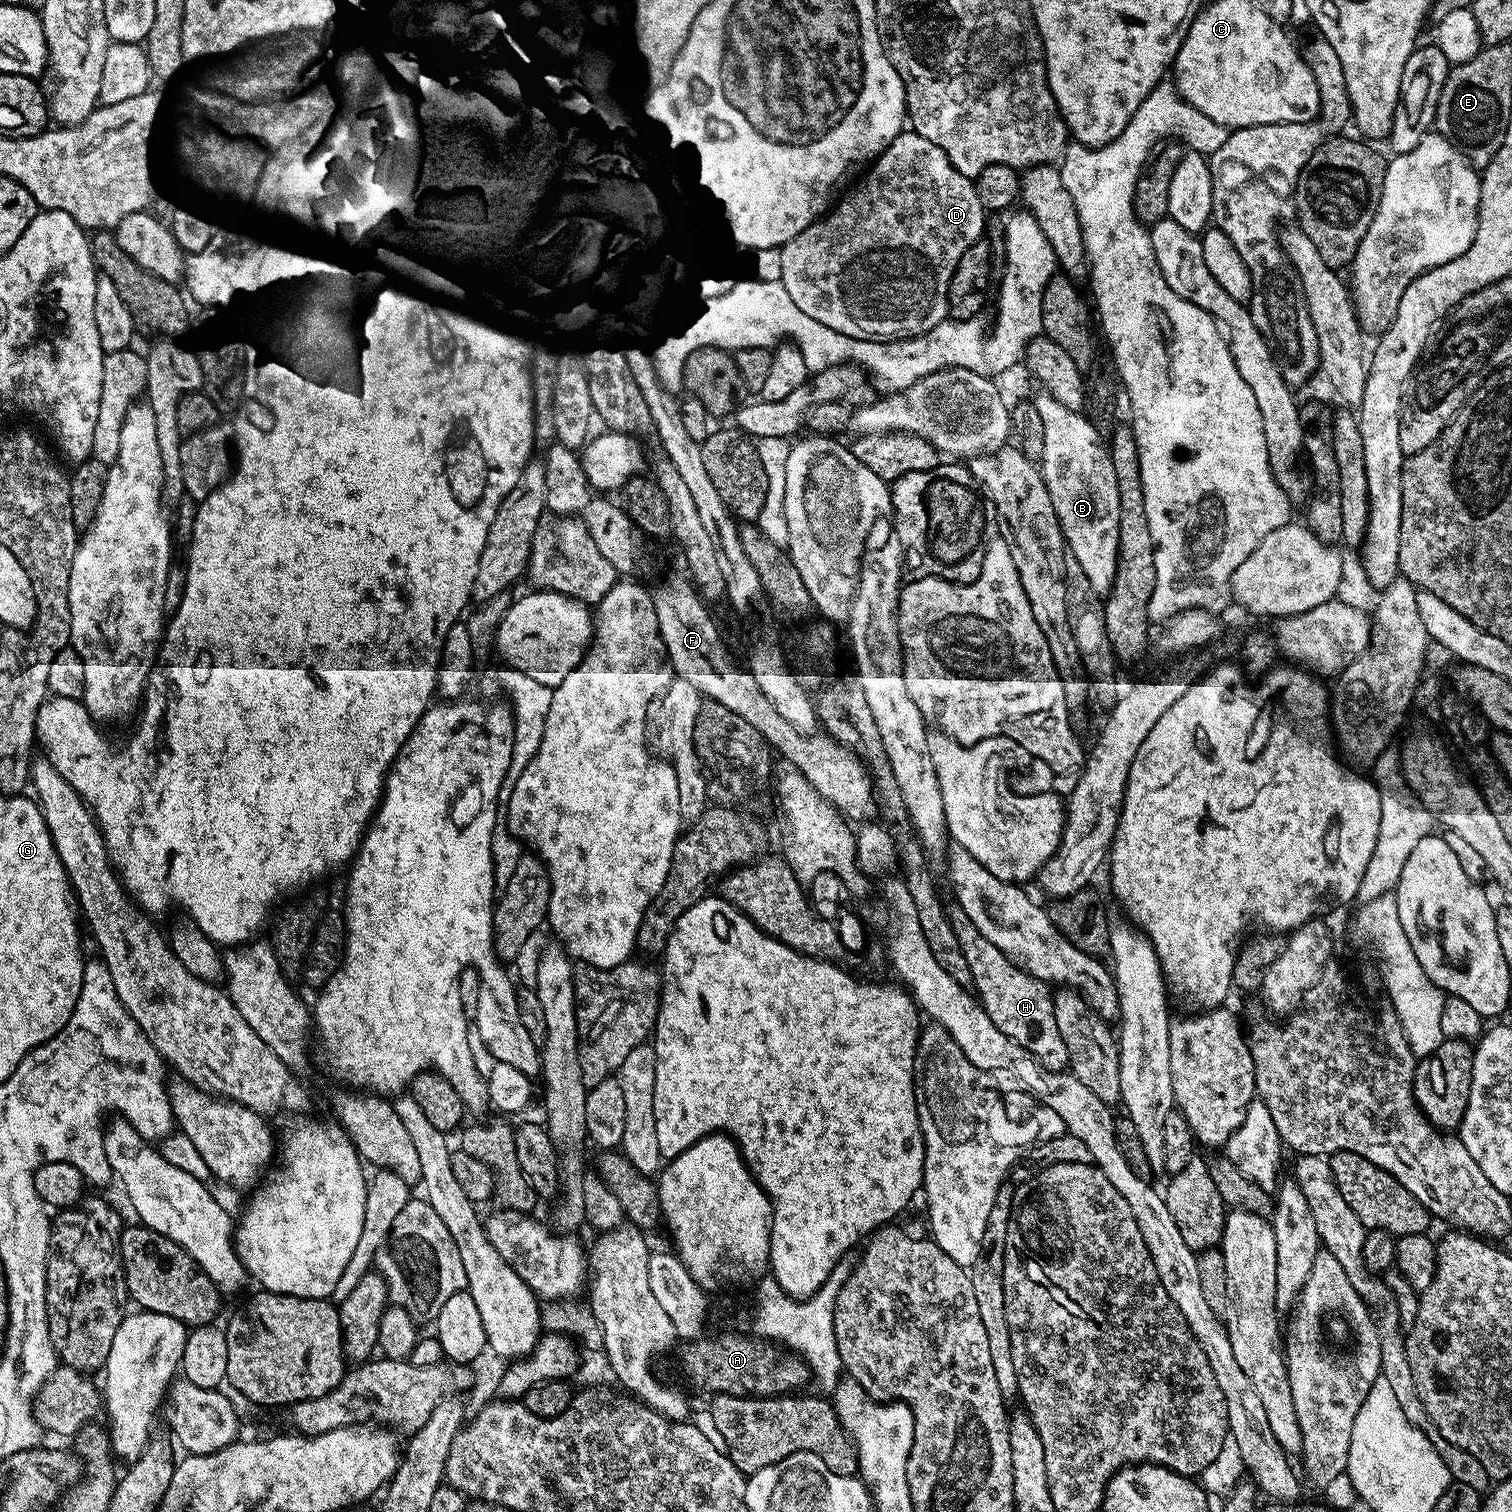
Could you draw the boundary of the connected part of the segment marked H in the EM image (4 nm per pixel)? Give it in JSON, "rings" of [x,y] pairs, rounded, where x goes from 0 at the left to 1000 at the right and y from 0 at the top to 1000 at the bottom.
{"rings":[[[630,603],[628,608],[634,618],[636,631],[639,631],[639,636],[642,639],[643,653],[655,676],[657,676],[657,679],[660,679],[660,681],[663,681],[665,687],[673,689],[673,692],[679,694],[692,708],[704,708],[706,706],[705,689],[702,689],[700,676],[697,676],[696,657],[694,651],[674,640],[669,633],[660,628],[657,623],[649,620],[649,618],[647,618],[638,603]]]}

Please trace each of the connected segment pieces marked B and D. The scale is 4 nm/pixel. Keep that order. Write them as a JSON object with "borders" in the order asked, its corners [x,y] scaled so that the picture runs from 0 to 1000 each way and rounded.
{"borders":[[[[688,258],[686,260],[684,265],[692,287],[691,299],[688,300],[687,306],[689,308],[694,331],[697,332],[697,340],[700,340],[704,359],[708,370],[713,372],[721,388],[724,388],[726,392],[732,393],[735,391],[739,372],[739,316],[737,316],[737,306],[731,292],[719,274],[705,271],[705,269],[702,269],[702,266],[700,266],[694,259]]],[[[604,86],[596,87],[595,90],[581,104],[578,110],[579,112],[572,118],[571,122],[562,132],[556,132],[547,142],[540,146],[528,157],[523,159],[516,165],[517,168],[517,184],[516,187],[520,189],[522,194],[524,194],[530,205],[533,205],[538,210],[542,210],[544,213],[552,216],[553,220],[557,220],[562,223],[579,225],[604,224],[614,220],[616,216],[628,211],[627,192],[630,182],[636,171],[636,168],[639,168],[639,165],[643,161],[651,155],[651,145],[652,145],[652,141],[646,128],[645,121],[641,117],[636,116],[628,107],[626,102],[620,97],[618,97],[618,94],[610,91]]]]}

